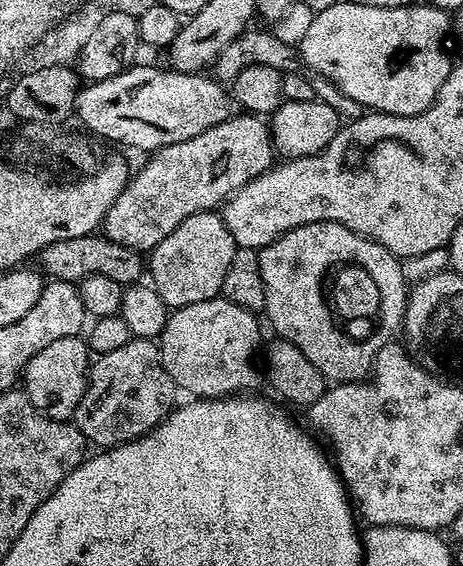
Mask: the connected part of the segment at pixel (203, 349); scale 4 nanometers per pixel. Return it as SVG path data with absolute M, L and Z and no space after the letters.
M222 295L172 309L158 344L162 367L174 379L177 390L185 389L196 399L219 399L255 390L252 388L262 381L258 372L260 325L256 320L257 314L230 303Z

